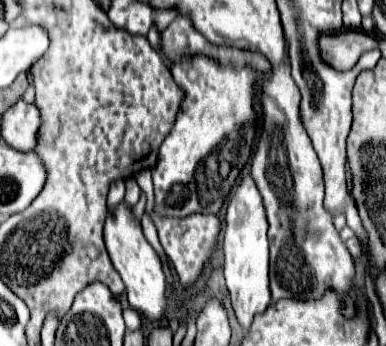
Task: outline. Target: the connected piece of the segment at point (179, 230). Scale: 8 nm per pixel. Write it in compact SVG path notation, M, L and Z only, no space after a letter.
M149 169L143 170L136 175L136 181L140 185L140 189L148 195L148 203L146 203L146 211L152 215L154 219L154 225L158 229L158 237L160 237L160 243L164 247L164 253L168 255L168 259L174 263L176 271L178 271L178 277L180 277L180 283L186 287L190 283L194 283L198 279L198 275L202 273L202 267L206 263L206 259L210 257L210 253L214 251L214 241L216 241L216 235L220 231L220 221L216 215L204 215L204 213L192 213L188 217L182 217L182 219L170 219L170 217L158 217L154 211L152 211L152 205L154 205L154 193L152 193L152 177Z

